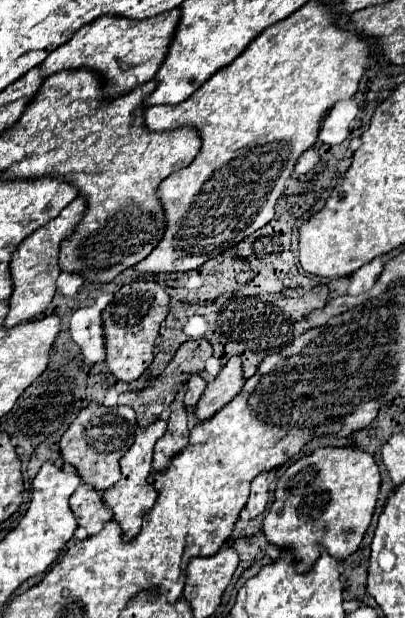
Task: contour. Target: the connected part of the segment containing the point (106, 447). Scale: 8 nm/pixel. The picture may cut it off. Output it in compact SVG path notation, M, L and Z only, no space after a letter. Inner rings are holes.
M90 402L84 410L80 410L76 420L64 432L60 440L60 452L62 452L62 458L76 468L76 472L86 484L94 486L96 490L106 490L120 480L118 460L132 446L134 432L136 432L136 414L130 406L108 408L108 406Z

